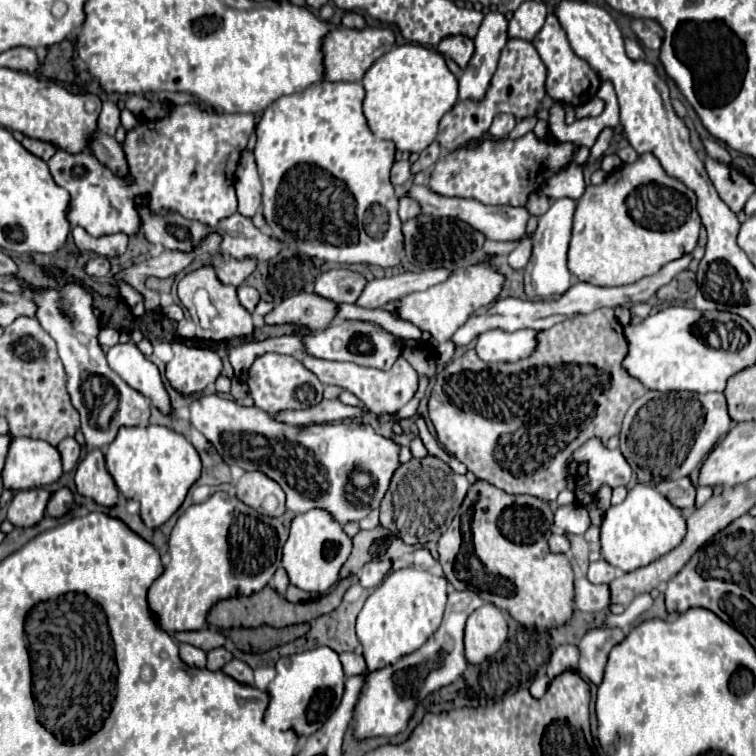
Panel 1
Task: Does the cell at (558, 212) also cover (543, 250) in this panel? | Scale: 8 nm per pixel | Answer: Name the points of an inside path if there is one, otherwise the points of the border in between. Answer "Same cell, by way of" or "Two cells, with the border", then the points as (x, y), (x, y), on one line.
Same cell, by way of (556, 239), (548, 250)

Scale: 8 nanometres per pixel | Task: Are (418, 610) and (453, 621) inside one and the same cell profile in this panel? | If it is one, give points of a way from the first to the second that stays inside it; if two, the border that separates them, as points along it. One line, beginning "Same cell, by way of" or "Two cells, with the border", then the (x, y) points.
Two cells, with the border (367, 671), (376, 671), (384, 666), (395, 664), (402, 656), (418, 650), (440, 627), (447, 604), (448, 590)

